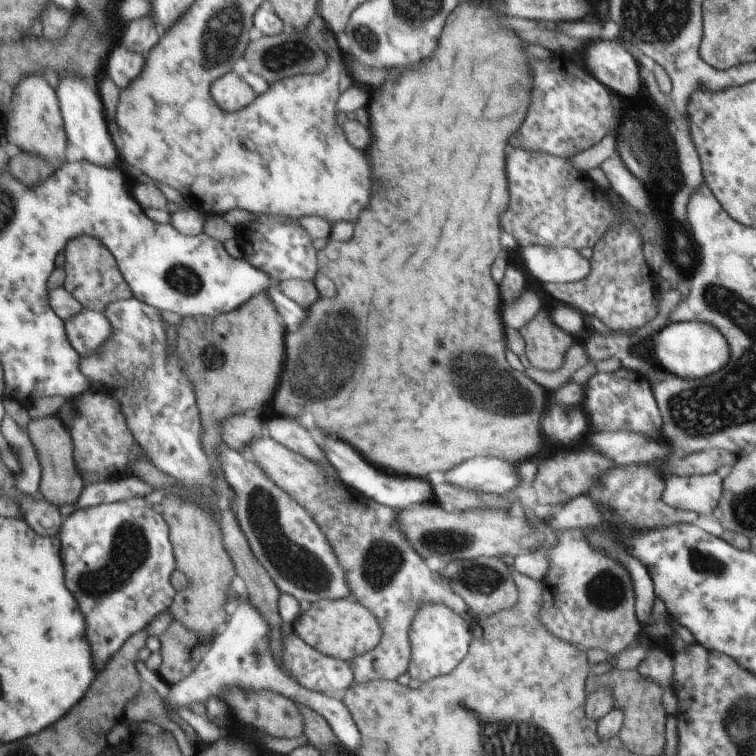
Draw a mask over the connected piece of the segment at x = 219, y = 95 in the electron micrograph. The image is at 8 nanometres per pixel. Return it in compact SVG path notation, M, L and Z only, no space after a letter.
M234 71L223 75L212 84L212 96L214 92L216 92L216 104L220 104L220 108L228 108L230 112L248 106L257 96Z

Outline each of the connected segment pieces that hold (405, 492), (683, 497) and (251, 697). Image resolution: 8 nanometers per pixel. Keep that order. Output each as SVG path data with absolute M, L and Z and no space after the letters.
M324 434L322 436L322 450L324 450L324 456L328 458L328 462L334 466L334 470L338 470L338 476L340 476L343 485L352 488L369 501L388 506L396 512L416 506L416 504L429 503L430 498L432 498L432 502L434 501L433 490L426 480L386 474L386 472L374 468L372 464L368 464L350 444L346 444L342 440L334 440L328 434Z
M716 473L699 476L670 476L668 474L668 492L664 490L662 500L668 500L668 506L682 512L694 512L696 515L714 513L723 499L723 480Z
M232 686L232 688L226 688L222 696L224 700L228 700L228 704L232 704L232 708L236 708L236 718L242 724L254 726L256 730L280 739L297 738L304 734L304 720L302 720L300 710L296 708L296 702L288 700L282 694L276 694L270 690L260 690L260 692L240 690L240 688L236 690L236 686Z

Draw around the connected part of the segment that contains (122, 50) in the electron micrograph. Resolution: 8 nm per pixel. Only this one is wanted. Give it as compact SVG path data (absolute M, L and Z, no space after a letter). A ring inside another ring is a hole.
M118 44L112 50L109 58L107 66L109 76L112 76L122 88L126 88L132 80L136 80L142 74L144 62L146 62L146 56Z

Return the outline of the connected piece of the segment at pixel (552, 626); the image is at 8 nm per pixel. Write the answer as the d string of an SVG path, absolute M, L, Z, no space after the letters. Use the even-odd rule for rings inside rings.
M583 529L556 532L556 541L555 546L539 546L550 560L540 610L544 628L584 652L595 648L617 655L631 647L642 631L642 622L635 612L635 590L628 570L592 548Z

